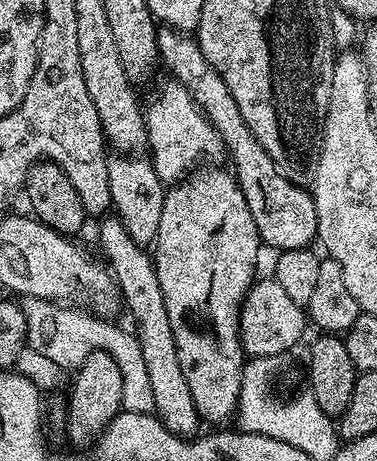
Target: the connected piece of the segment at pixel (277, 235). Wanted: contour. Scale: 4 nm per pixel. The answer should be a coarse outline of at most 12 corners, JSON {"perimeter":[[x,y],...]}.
{"perimeter":[[163,25],[175,74],[231,154],[260,240],[310,248],[310,190],[290,183],[253,137],[198,42]]}

